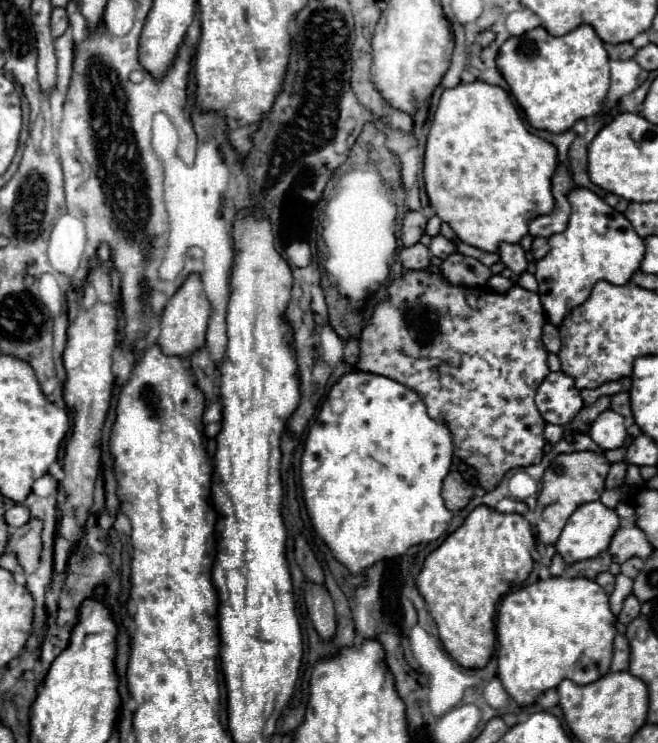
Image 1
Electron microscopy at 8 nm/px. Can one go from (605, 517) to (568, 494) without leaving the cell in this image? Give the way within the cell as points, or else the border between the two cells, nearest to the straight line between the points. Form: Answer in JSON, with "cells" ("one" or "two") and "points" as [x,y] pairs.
{"cells":"two","points":[[555,545],[574,510],[577,510],[578,506],[586,504],[586,502],[600,499]]}

